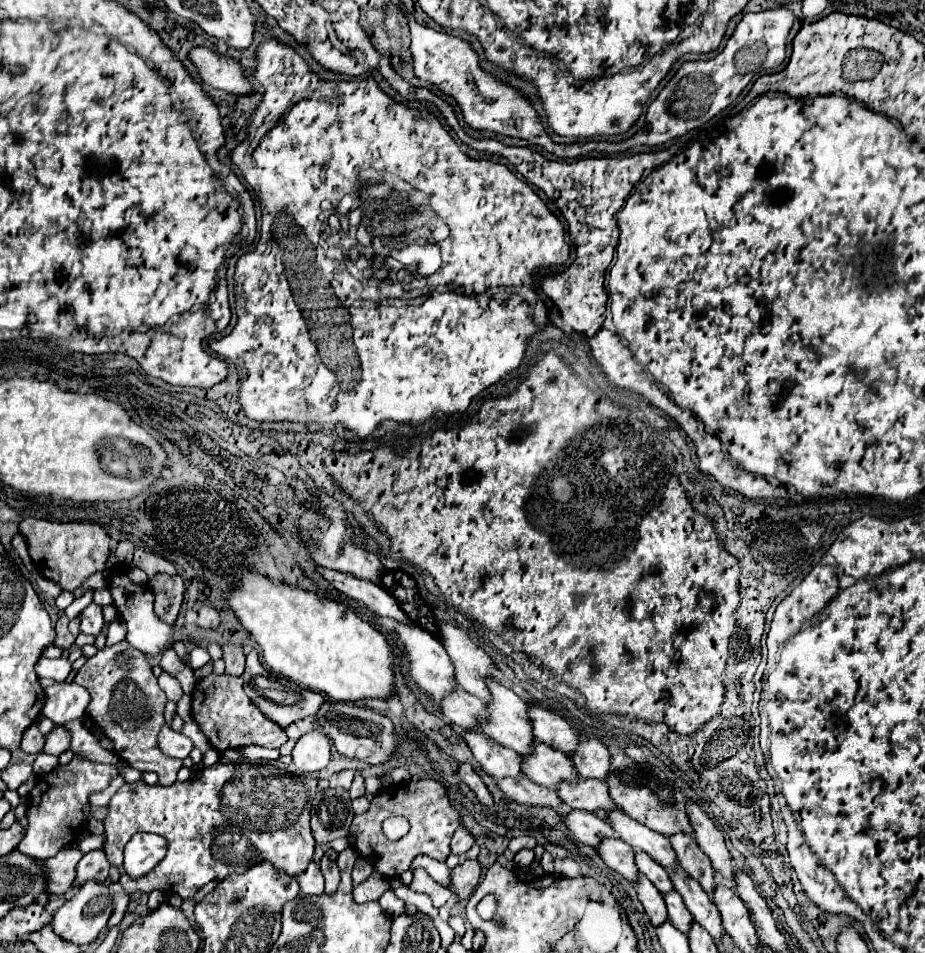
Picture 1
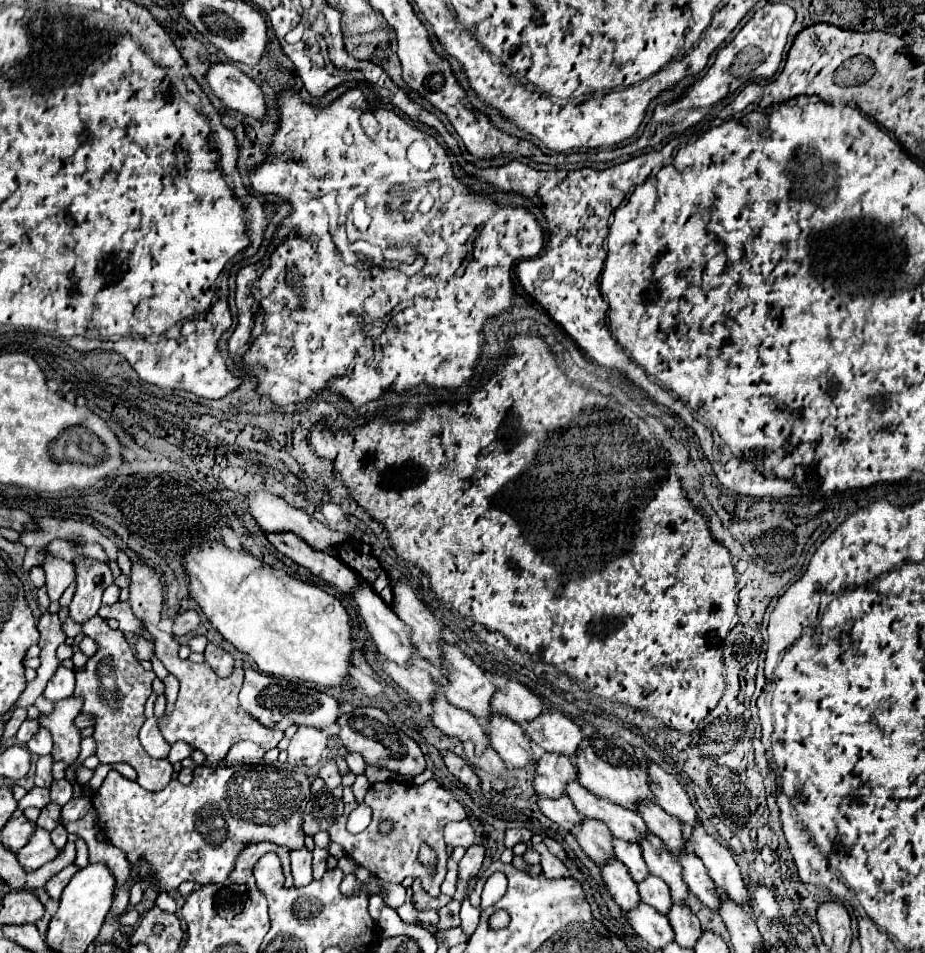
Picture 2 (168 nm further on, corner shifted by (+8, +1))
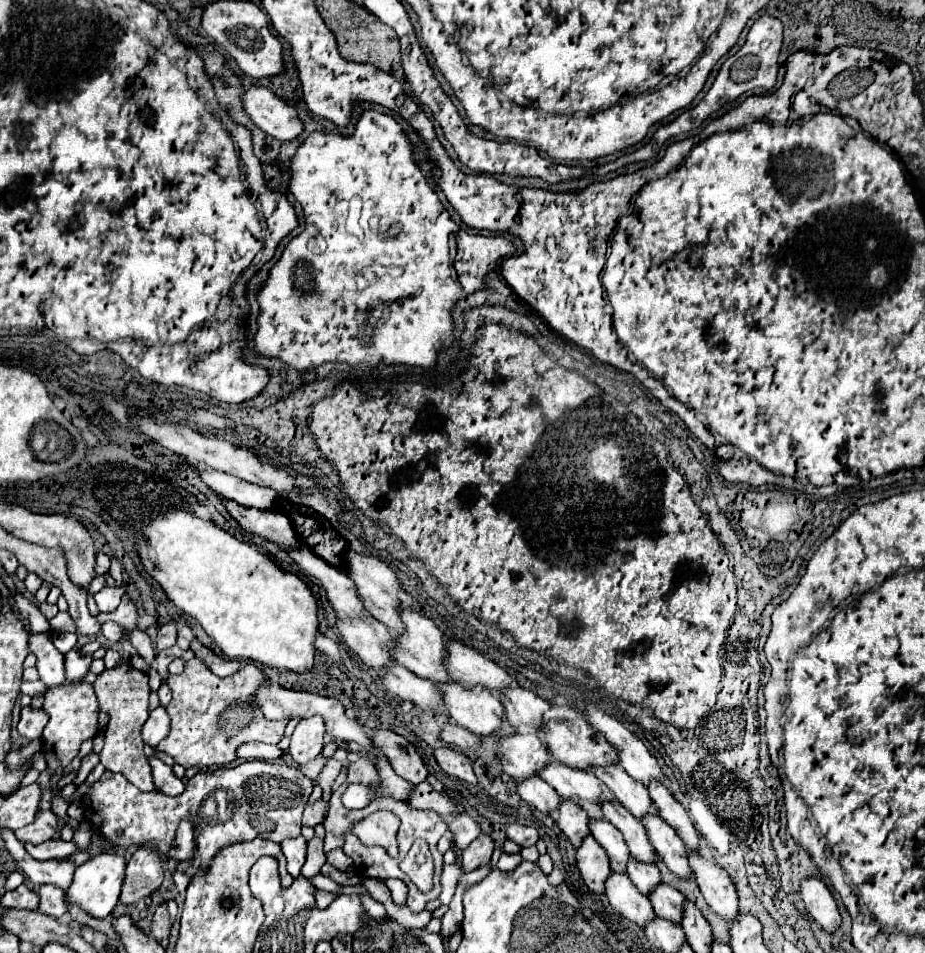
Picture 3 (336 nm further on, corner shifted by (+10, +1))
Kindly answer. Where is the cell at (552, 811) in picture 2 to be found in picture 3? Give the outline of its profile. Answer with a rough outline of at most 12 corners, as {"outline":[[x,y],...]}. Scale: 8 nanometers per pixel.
{"outline":[[539,776],[517,780],[529,806],[551,814],[561,802]]}

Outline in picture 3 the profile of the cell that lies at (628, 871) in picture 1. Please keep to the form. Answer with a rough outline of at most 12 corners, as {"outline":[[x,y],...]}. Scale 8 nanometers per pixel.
{"outline":[[569,800],[553,812],[573,846],[589,834],[587,812]]}

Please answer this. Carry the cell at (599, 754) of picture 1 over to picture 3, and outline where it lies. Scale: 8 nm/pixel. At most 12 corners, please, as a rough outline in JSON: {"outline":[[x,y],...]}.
{"outline":[[513,684],[497,696],[513,726],[537,730],[549,702]]}

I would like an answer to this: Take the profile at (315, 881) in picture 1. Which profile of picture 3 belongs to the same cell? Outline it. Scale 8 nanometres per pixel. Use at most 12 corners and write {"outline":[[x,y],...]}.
{"outline":[[287,838],[281,850],[287,872],[297,878],[305,862],[305,838]]}

